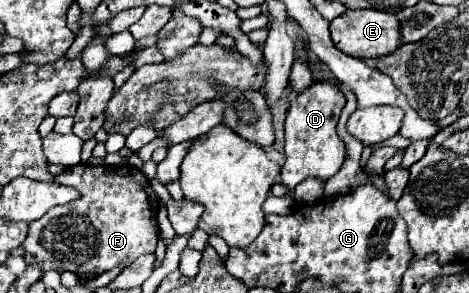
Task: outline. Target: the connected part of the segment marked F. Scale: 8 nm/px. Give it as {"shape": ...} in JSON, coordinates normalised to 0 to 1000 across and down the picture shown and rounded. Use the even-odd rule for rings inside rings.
{"shape":[[[162,563],[141,577],[136,590],[119,597],[115,611],[119,625],[132,631],[149,631],[162,638],[175,659],[175,679],[141,693],[141,700],[124,700],[115,713],[107,713],[90,747],[64,761],[60,782],[60,809],[47,829],[47,843],[55,850],[51,884],[60,898],[81,898],[94,925],[154,925],[162,939],[192,939],[205,945],[222,925],[235,925],[239,911],[264,898],[281,898],[294,870],[307,863],[328,863],[333,857],[333,829],[337,829],[337,761],[333,761],[333,659],[320,638],[320,618],[303,597],[303,584],[294,584],[281,563]]]}

